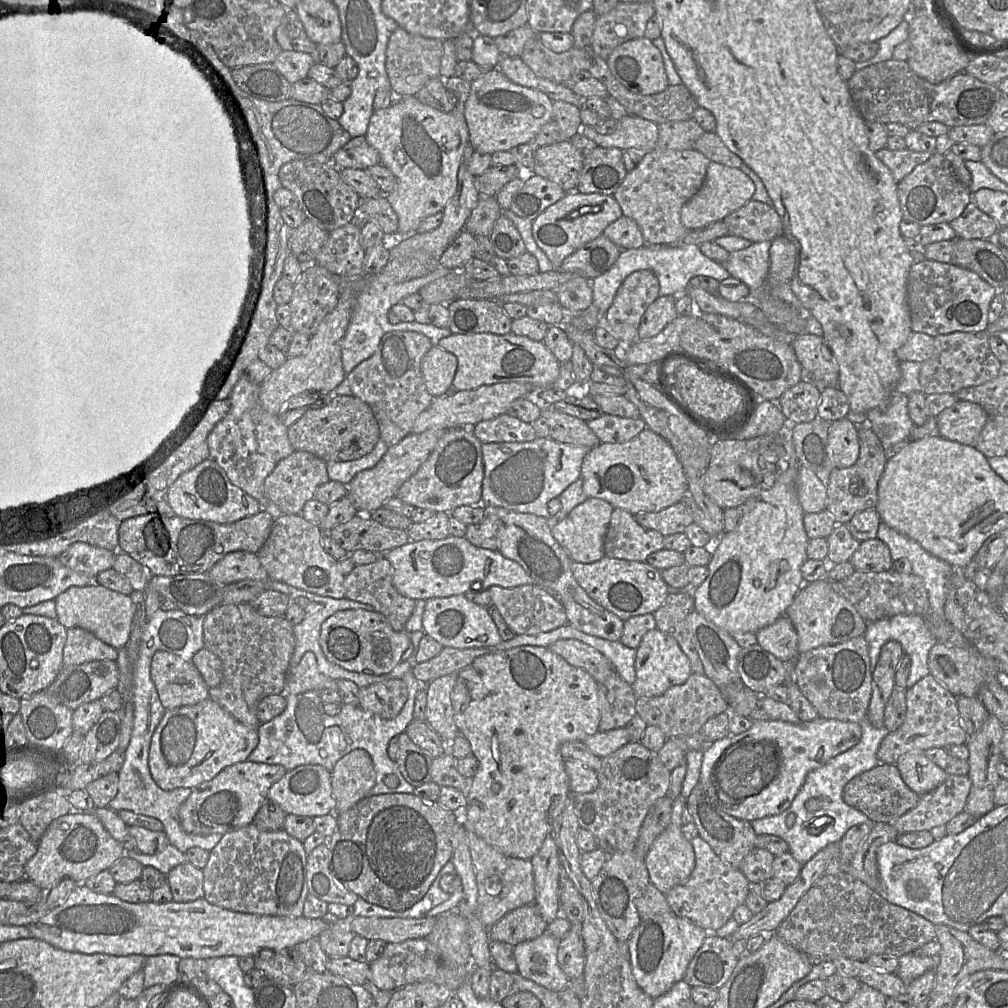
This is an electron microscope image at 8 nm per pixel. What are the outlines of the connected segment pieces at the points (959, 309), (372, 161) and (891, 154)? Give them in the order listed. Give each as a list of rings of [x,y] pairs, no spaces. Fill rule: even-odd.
[[[929,259],[914,263],[907,284],[911,329],[933,337],[953,332],[986,331],[990,303],[998,292],[975,272],[955,264]]]
[[[366,136],[352,138],[332,157],[337,168],[368,169],[381,163],[379,152],[371,146]]]
[[[887,147],[875,152],[876,157],[891,171],[898,183],[919,164],[927,161],[934,152],[916,152],[907,148],[903,150],[890,150]]]

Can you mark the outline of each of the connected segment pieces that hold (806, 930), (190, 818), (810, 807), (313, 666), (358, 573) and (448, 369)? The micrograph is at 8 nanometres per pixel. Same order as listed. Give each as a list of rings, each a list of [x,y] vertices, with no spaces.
[[[848,870],[818,879],[774,933],[813,963],[842,957],[866,962],[875,954],[900,957],[936,939],[932,922],[888,902]]]
[[[249,760],[229,765],[209,781],[202,782],[192,791],[179,808],[182,829],[192,835],[225,834],[252,823],[267,799],[270,787],[280,780],[286,769],[279,764],[252,762]]]
[[[867,718],[860,724],[862,728],[860,741],[854,747],[830,759],[823,766],[810,771],[786,811],[750,822],[756,835],[774,835],[782,838],[788,844],[789,852],[801,865],[806,864],[828,844],[839,843],[851,827],[873,823],[865,814],[847,805],[843,801],[842,793],[851,779],[880,764],[877,752],[881,742],[890,732],[885,727],[874,727]]]
[[[306,652],[295,667],[291,668],[289,665],[285,687],[280,695],[336,688],[336,680],[322,674],[318,669],[316,656],[312,652]]]
[[[386,557],[373,563],[356,565],[344,577],[345,597],[356,602],[371,605],[374,611],[384,615],[396,631],[405,630],[405,625],[412,615],[416,601],[400,594],[393,584],[392,566]]]
[[[433,346],[422,360],[422,374],[429,393],[441,397],[452,391],[458,361],[454,354]]]

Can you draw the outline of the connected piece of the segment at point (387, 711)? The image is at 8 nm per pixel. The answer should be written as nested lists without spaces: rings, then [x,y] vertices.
[[[395,678],[359,688],[358,707],[383,719],[393,719],[401,712],[407,699],[405,682]]]

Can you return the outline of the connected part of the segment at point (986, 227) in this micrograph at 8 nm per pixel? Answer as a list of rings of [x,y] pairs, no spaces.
[[[973,201],[949,224],[957,233],[957,239],[994,239],[1000,229],[997,222],[980,210]]]

